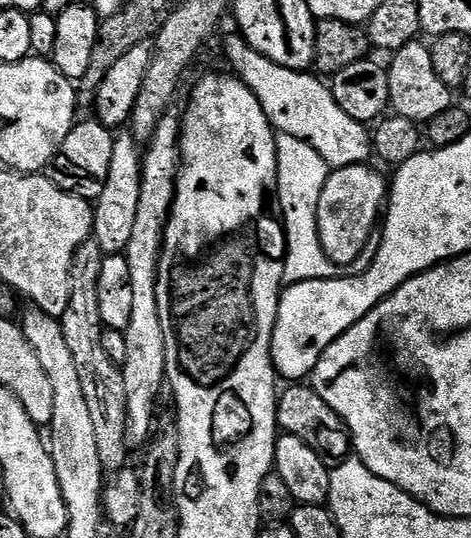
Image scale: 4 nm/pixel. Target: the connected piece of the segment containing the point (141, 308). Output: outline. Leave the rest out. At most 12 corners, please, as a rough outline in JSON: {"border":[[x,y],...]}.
{"border":[[162,117],[142,155],[127,249],[134,313],[122,368],[129,448],[147,444],[165,390],[156,286],[182,123]]}

